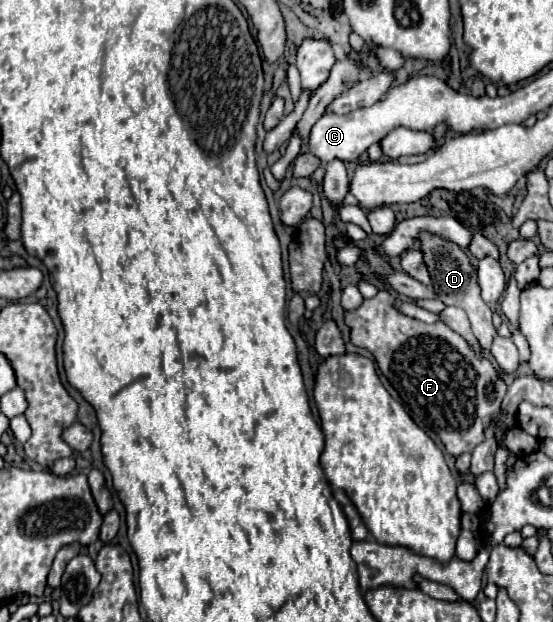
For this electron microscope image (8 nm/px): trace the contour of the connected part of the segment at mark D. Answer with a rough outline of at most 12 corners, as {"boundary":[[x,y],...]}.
{"boundary":[[422,234],[434,292],[468,314],[490,352],[498,332],[476,268],[458,244]]}

